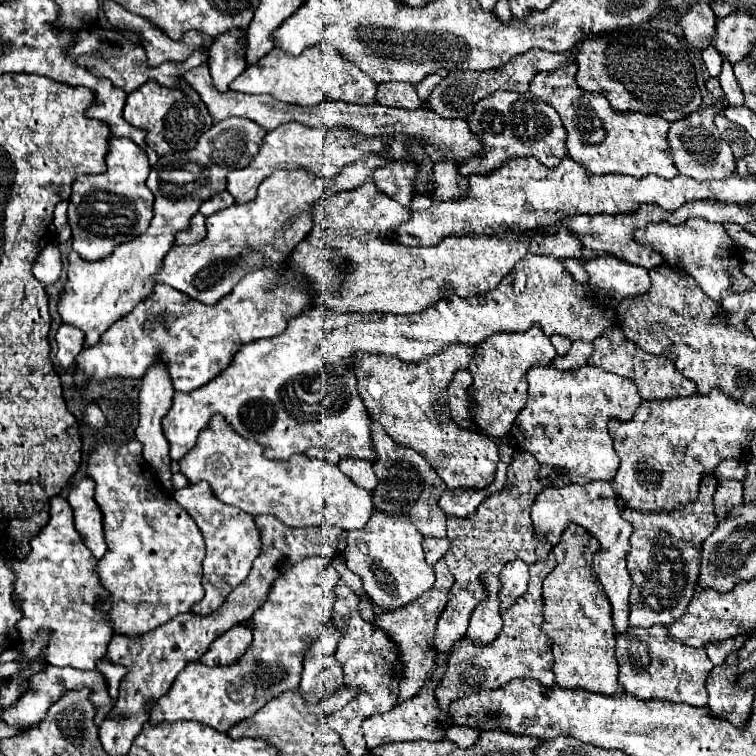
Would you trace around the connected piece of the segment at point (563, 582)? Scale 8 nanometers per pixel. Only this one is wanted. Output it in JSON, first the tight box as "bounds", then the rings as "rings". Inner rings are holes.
{"bounds":[542,524,622,694],"rings":[[[572,524],[562,534],[562,540],[558,546],[554,546],[556,554],[556,568],[544,578],[544,618],[546,624],[542,630],[554,640],[552,652],[554,652],[554,674],[556,682],[564,688],[574,688],[574,686],[584,686],[594,692],[602,694],[614,694],[620,692],[622,688],[618,686],[618,664],[614,658],[614,628],[612,628],[612,606],[610,600],[598,582],[593,570],[593,556],[600,549],[600,543],[588,530],[580,525]]]}

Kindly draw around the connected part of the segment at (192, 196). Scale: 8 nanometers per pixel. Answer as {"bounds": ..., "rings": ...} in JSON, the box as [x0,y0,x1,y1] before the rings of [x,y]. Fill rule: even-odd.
{"bounds":[58,116,266,348],"rings":[[[236,116],[214,124],[198,140],[194,150],[190,150],[186,154],[162,156],[152,166],[152,172],[146,180],[146,186],[154,194],[154,218],[152,218],[152,222],[150,222],[150,226],[144,234],[140,234],[136,240],[130,240],[128,244],[120,244],[120,248],[114,248],[110,256],[106,256],[104,260],[98,260],[98,262],[86,262],[86,260],[80,258],[78,252],[70,252],[70,256],[68,256],[68,282],[66,282],[64,294],[58,300],[58,312],[60,312],[62,322],[72,324],[86,334],[86,340],[84,340],[86,348],[94,346],[100,340],[100,336],[116,320],[126,316],[136,304],[140,304],[140,300],[144,300],[152,294],[152,288],[154,288],[154,278],[152,276],[156,274],[156,270],[162,264],[168,250],[174,246],[176,234],[182,232],[184,228],[188,228],[190,218],[198,212],[198,208],[204,200],[208,200],[210,196],[226,190],[226,174],[232,172],[232,170],[244,168],[258,154],[264,136],[266,136],[264,128],[260,128],[258,124],[252,124],[252,120],[244,120],[244,118],[236,118]]]}

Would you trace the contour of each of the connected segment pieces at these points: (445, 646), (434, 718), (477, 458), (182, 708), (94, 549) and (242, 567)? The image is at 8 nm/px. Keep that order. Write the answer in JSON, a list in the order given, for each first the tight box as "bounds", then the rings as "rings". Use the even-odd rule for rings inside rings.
[{"bounds":[434,452,566,654],"rings":[[[518,452],[512,466],[509,466],[508,482],[504,484],[504,488],[500,492],[484,498],[480,502],[480,506],[476,508],[476,512],[466,518],[448,516],[448,540],[452,542],[452,546],[446,552],[444,560],[448,564],[448,570],[454,574],[456,582],[448,594],[448,608],[442,612],[442,616],[438,620],[438,628],[436,628],[436,636],[434,636],[438,654],[450,652],[452,644],[456,640],[464,638],[474,608],[486,596],[484,586],[478,582],[478,576],[482,572],[498,574],[498,572],[502,572],[502,566],[506,562],[512,562],[516,558],[524,560],[526,564],[536,564],[536,562],[542,562],[548,558],[552,546],[536,538],[532,520],[530,520],[530,508],[546,484],[564,486],[564,477],[566,476],[558,474],[555,470],[554,474],[550,476],[554,478],[536,480],[536,468],[540,468],[540,466],[528,456],[528,452]]]},{"bounds":[362,656,450,748],"rings":[[[436,656],[436,674],[432,680],[426,682],[426,686],[422,686],[422,690],[402,702],[400,706],[392,708],[390,712],[384,712],[384,714],[376,714],[368,720],[364,720],[362,724],[362,730],[364,730],[364,738],[366,738],[366,744],[368,748],[376,748],[380,744],[390,744],[390,742],[404,742],[404,740],[430,740],[430,742],[438,742],[440,738],[444,738],[444,732],[446,728],[450,726],[448,724],[448,716],[440,710],[436,698],[434,698],[434,684],[440,680],[440,676],[444,674],[444,668],[446,668],[446,656]]]},{"bounds":[354,344,498,488],"rings":[[[452,344],[436,356],[426,356],[416,362],[402,362],[394,356],[364,354],[354,358],[354,376],[358,380],[358,392],[372,420],[380,422],[384,432],[400,446],[408,446],[424,456],[444,484],[452,488],[486,488],[494,480],[498,464],[496,442],[460,428],[448,410],[446,388],[460,368],[468,368],[476,346]],[[374,384],[374,386],[370,386]],[[386,384],[390,384],[386,392]]]},{"bounds":[150,558,340,732],"rings":[[[308,558],[294,564],[284,576],[276,580],[268,600],[252,616],[254,642],[248,652],[232,666],[204,666],[200,662],[188,662],[184,672],[176,676],[172,688],[150,712],[150,724],[196,720],[228,732],[238,722],[252,718],[268,700],[284,690],[294,690],[300,684],[304,652],[312,648],[318,630],[332,618],[332,606],[336,600],[336,584],[340,574],[332,568],[330,558]]]},{"bounds":[68,478,104,556],"rings":[[[82,478],[78,484],[72,486],[68,494],[68,504],[74,512],[74,526],[82,536],[86,548],[96,556],[104,556],[104,530],[102,530],[102,516],[100,508],[94,502],[94,482],[90,478]]]},{"bounds":[174,482,262,616],"rings":[[[208,482],[200,484],[190,484],[182,490],[174,492],[174,500],[190,514],[190,518],[198,524],[198,528],[204,534],[206,540],[206,558],[204,558],[204,576],[202,576],[202,586],[206,590],[204,598],[192,606],[192,614],[198,616],[208,616],[216,612],[228,594],[250,574],[252,562],[260,556],[262,542],[260,542],[260,530],[254,522],[254,516],[240,510],[232,508],[224,502],[220,502]]]}]

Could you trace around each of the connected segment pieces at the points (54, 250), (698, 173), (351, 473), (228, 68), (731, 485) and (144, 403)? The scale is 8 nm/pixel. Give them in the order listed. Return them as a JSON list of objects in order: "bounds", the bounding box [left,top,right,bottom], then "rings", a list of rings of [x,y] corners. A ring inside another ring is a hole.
[{"bounds":[34,244,62,284],"rings":[[[48,244],[40,256],[36,258],[36,264],[34,264],[34,276],[44,284],[54,284],[58,282],[60,278],[60,272],[62,272],[62,260],[60,260],[60,250],[56,244]]]},{"bounds":[668,104,736,180],"rings":[[[718,104],[712,108],[702,108],[696,110],[692,116],[672,122],[670,132],[668,132],[668,142],[670,142],[670,152],[674,158],[674,164],[680,174],[690,176],[694,180],[724,180],[730,178],[736,170],[736,160],[730,150],[730,146],[720,138],[716,126],[714,126],[714,116],[722,112],[726,104]]]},{"bounds":[338,458,378,490],"rings":[[[342,458],[338,466],[356,486],[360,486],[364,490],[374,490],[376,488],[378,478],[372,470],[372,462],[358,460],[358,458]]]},{"bounds":[208,30,246,92],"rings":[[[228,30],[214,38],[214,44],[208,50],[210,74],[214,78],[214,86],[220,92],[226,92],[228,84],[246,70],[246,60],[238,54],[240,38],[244,38],[244,30]]]},{"bounds":[714,480,744,518],"rings":[[[724,480],[718,484],[718,490],[714,494],[714,506],[718,518],[728,512],[728,508],[734,508],[736,504],[744,502],[744,484],[736,480]]]},{"bounds":[136,364,174,490],"rings":[[[154,364],[144,380],[142,380],[142,390],[140,390],[140,424],[136,428],[136,438],[144,444],[144,460],[150,464],[150,468],[156,472],[160,486],[166,490],[172,490],[172,472],[170,472],[170,456],[168,456],[168,442],[162,434],[162,426],[160,420],[162,416],[168,412],[168,408],[172,406],[172,396],[174,396],[174,388],[170,384],[170,376],[168,370],[164,368],[164,364]]]}]

